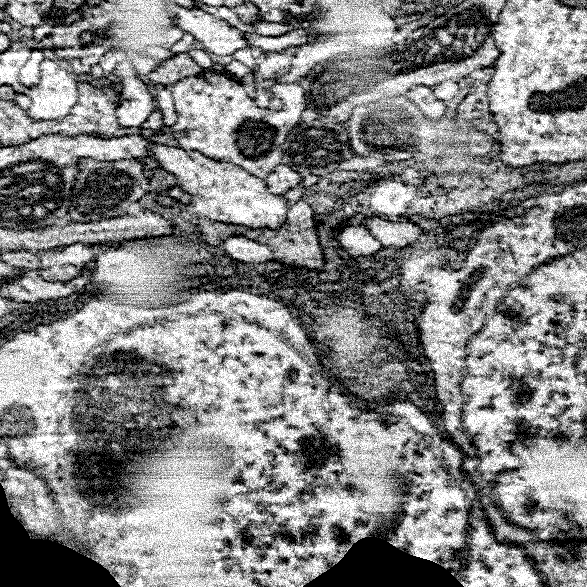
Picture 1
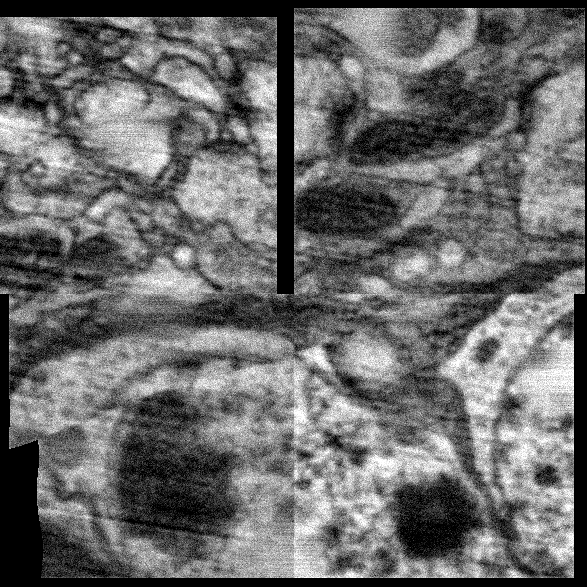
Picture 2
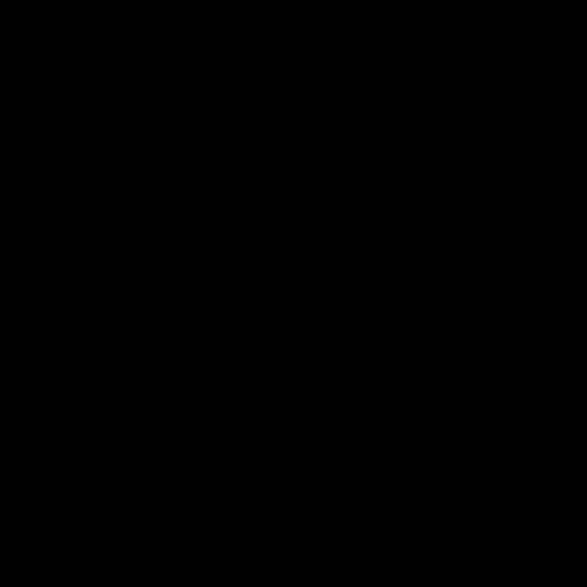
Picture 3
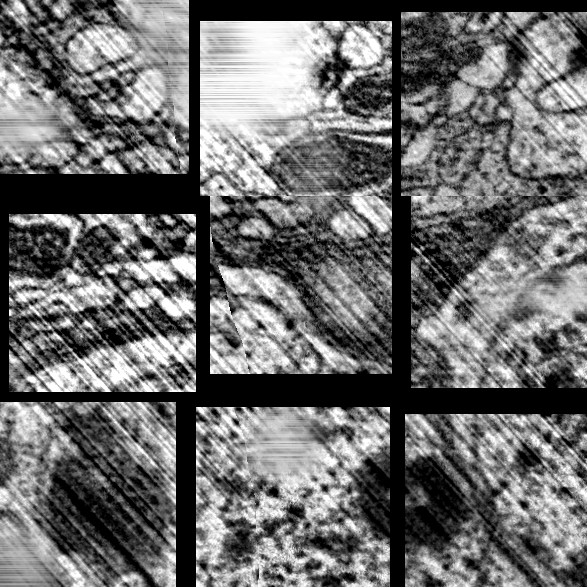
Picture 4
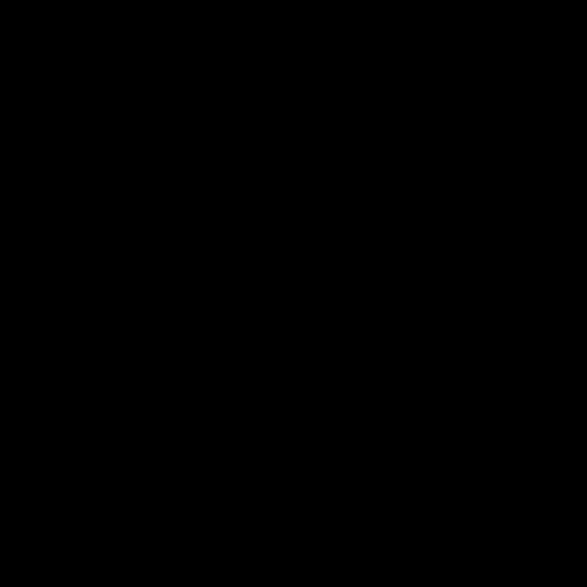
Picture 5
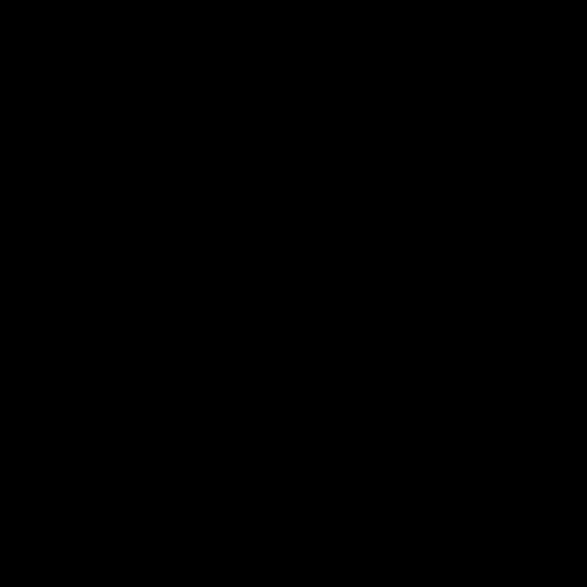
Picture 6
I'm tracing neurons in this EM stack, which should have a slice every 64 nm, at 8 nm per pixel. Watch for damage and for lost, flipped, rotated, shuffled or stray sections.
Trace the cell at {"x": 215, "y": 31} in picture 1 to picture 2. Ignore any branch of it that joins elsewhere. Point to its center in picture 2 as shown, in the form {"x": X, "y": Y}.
{"x": 190, "y": 83}

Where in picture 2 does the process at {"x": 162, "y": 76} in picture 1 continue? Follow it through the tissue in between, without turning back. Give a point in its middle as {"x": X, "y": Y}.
{"x": 191, "y": 133}

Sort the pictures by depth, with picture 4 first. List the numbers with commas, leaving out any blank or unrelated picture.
4, 2, 1

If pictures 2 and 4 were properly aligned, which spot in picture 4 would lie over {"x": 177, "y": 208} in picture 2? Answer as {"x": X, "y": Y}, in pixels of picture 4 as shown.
{"x": 170, "y": 153}

